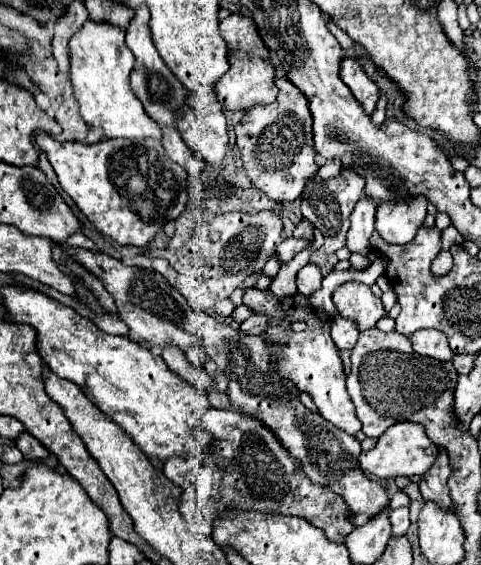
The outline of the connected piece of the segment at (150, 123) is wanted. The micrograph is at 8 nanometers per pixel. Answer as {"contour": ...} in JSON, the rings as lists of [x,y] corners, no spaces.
{"contour":[[[87,20],[81,30],[71,36],[69,50],[69,76],[73,94],[79,102],[81,116],[89,126],[101,126],[105,138],[139,140],[151,136],[161,140],[161,128],[155,120],[151,120],[149,114],[145,114],[143,104],[139,104],[139,98],[129,86],[129,74],[133,70],[135,58],[125,46],[125,30],[119,30],[119,26],[111,26],[107,22]]]}

